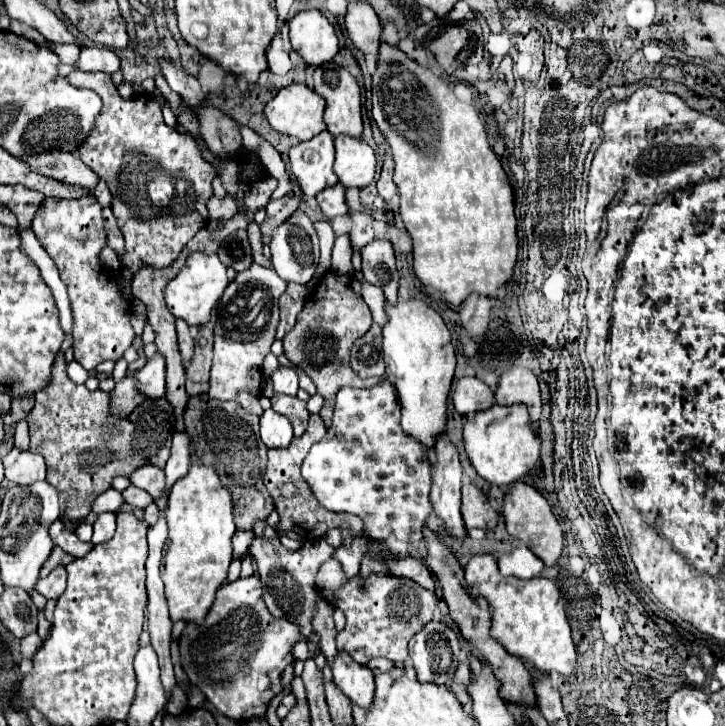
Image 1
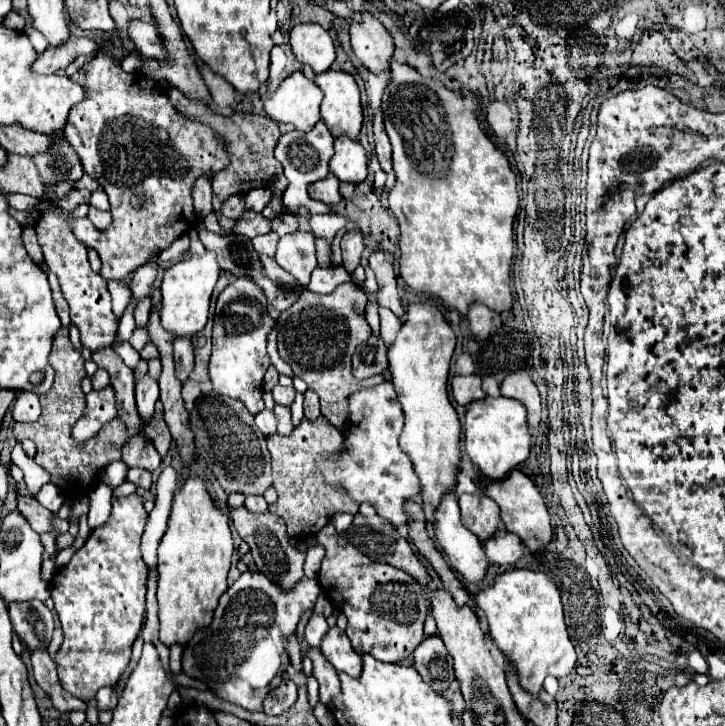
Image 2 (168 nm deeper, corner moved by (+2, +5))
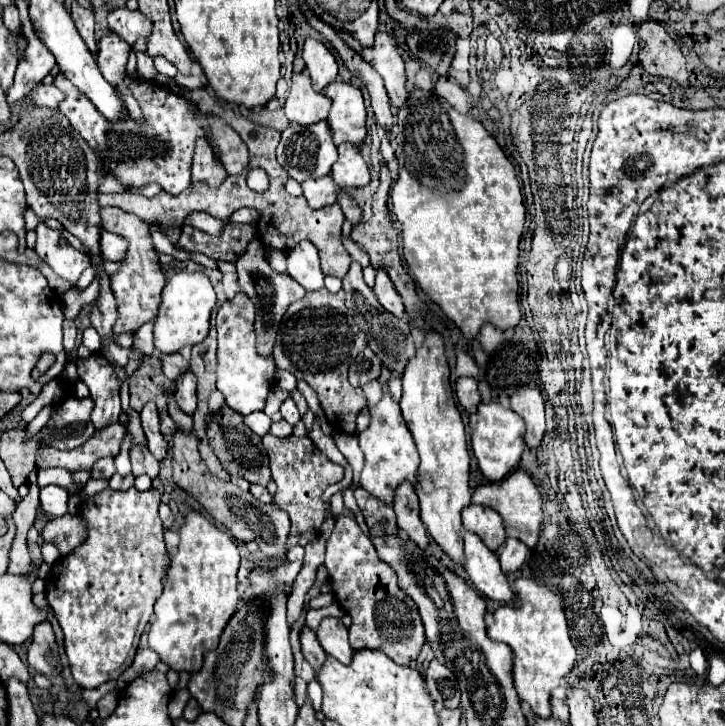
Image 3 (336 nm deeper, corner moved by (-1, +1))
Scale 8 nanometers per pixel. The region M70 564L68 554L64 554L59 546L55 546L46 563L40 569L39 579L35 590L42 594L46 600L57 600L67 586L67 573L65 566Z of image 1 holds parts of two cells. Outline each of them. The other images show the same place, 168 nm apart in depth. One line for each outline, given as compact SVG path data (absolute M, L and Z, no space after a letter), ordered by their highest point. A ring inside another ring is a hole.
M55 546L50 557L43 564L42 569L40 569L39 577L46 577L48 574L51 574L52 570L57 569L58 566L65 567L67 564L70 564L68 554L64 554L59 546Z
M58 566L46 577L39 577L35 590L42 594L46 600L57 600L67 586L67 573L65 567Z

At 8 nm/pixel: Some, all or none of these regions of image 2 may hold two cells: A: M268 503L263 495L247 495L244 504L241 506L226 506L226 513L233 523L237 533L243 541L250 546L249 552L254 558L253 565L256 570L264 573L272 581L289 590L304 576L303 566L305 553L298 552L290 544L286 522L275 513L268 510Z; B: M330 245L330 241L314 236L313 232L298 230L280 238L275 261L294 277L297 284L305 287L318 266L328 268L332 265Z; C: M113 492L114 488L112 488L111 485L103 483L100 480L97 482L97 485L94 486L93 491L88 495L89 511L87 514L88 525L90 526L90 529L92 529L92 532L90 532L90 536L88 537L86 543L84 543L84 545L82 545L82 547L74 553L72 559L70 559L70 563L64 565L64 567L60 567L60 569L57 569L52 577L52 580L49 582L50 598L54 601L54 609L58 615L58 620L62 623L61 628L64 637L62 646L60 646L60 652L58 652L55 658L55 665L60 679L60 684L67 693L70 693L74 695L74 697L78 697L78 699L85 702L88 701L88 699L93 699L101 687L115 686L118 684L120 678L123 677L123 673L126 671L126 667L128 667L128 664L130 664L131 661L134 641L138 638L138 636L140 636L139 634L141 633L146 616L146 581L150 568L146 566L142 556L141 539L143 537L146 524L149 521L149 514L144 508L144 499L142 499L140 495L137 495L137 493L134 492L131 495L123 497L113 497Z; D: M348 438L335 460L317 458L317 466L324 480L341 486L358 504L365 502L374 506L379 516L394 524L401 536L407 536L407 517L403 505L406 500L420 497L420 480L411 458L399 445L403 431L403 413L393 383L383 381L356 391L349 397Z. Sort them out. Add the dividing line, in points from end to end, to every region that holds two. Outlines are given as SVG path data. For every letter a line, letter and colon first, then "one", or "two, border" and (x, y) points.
A: two, border (244, 504), (251, 512), (267, 510)
B: two, border (315, 236), (314, 245), (318, 265)
C: two, border (113, 497), (110, 500), (108, 518), (92, 529)
D: one

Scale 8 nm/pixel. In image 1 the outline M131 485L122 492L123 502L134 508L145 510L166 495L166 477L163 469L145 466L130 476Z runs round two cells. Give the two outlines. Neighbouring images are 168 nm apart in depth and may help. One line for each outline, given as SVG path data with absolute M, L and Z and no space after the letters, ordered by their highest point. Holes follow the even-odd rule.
M148 465L135 470L129 479L131 485L148 492L154 501L161 501L166 495L166 477L163 469Z
M130 485L122 492L123 502L130 504L134 508L139 508L140 510L145 510L150 504L155 503L153 497L148 494L143 489L139 489L136 486Z

